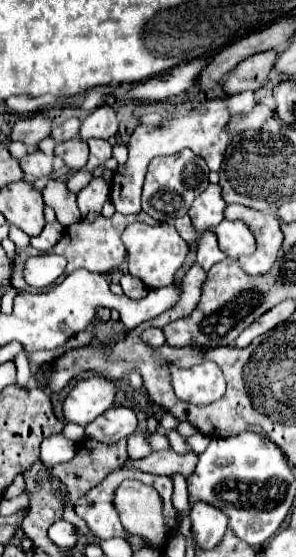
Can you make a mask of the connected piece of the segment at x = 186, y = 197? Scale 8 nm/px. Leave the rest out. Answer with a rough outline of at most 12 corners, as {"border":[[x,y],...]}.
{"border":[[189,149],[151,161],[141,207],[157,221],[187,215],[209,185]]}

